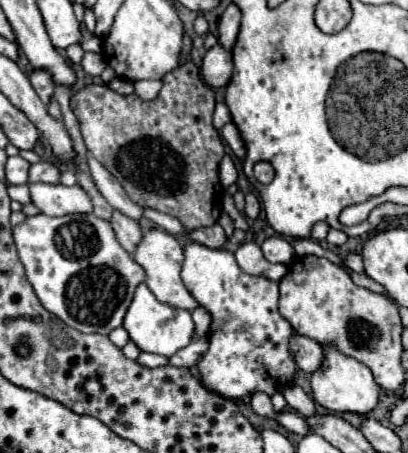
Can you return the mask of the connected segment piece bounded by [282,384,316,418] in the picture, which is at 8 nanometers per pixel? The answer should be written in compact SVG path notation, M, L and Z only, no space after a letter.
M290 384L290 386L286 386L286 388L282 390L282 394L284 394L284 398L286 398L288 406L296 408L298 412L302 412L302 416L304 416L304 418L306 418L306 416L314 416L316 406L314 406L314 402L304 394L304 390L302 390L300 386Z

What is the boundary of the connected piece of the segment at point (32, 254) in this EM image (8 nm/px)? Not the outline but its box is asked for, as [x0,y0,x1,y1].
[12,214,146,334]

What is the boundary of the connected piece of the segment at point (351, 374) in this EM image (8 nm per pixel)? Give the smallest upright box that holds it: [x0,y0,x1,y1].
[312,348,380,414]

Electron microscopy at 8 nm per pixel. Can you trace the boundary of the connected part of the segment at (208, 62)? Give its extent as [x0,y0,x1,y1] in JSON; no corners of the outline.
[202,44,234,88]

